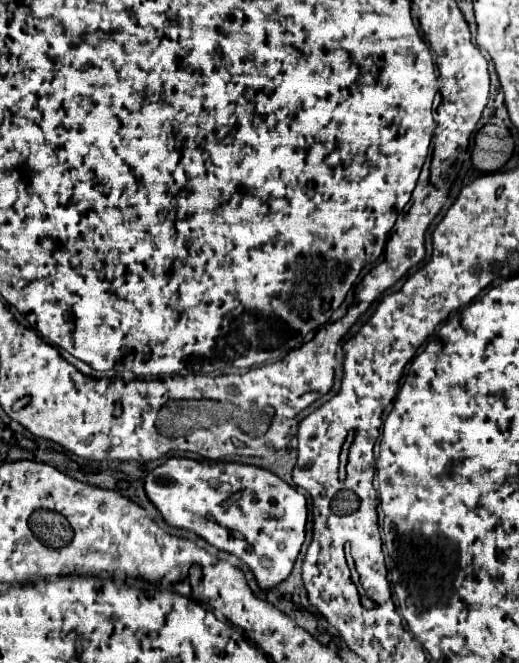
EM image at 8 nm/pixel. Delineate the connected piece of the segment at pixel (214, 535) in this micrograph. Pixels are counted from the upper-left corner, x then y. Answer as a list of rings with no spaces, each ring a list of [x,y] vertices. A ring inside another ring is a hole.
[[[170,457],[144,479],[144,491],[164,521],[176,529],[188,529],[206,539],[216,549],[240,557],[254,573],[260,589],[272,589],[282,583],[300,553],[306,527],[306,497],[284,483],[278,475],[244,463],[228,461],[196,461],[188,457]]]

